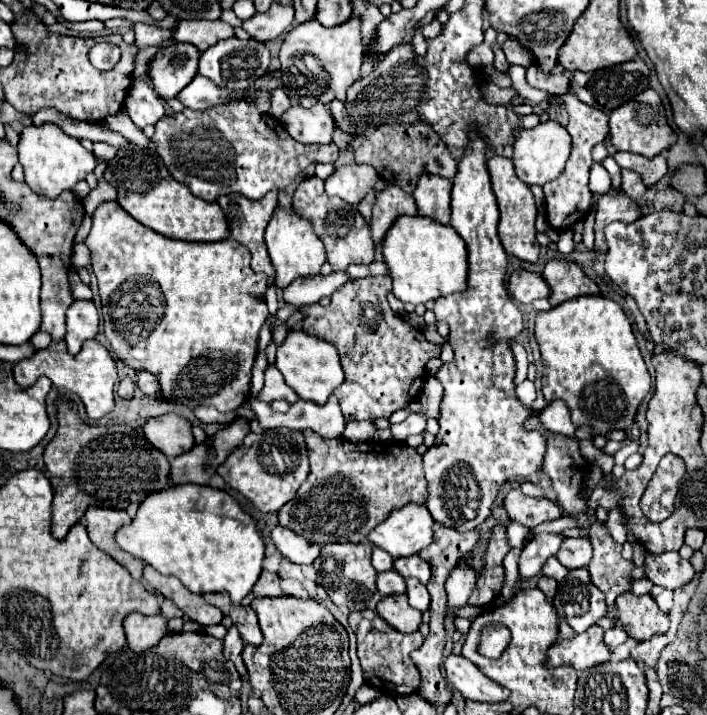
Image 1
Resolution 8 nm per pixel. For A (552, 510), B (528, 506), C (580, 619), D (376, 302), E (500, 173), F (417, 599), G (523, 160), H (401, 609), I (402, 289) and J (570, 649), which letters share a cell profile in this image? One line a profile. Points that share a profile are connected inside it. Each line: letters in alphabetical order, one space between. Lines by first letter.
A B
C
D
E
F
G
H
I
J

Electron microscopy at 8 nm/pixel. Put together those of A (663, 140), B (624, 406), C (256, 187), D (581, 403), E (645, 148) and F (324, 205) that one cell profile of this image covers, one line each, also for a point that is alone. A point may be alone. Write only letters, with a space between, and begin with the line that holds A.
A E
B D
C
F

